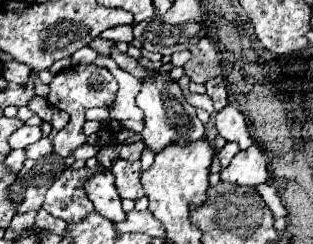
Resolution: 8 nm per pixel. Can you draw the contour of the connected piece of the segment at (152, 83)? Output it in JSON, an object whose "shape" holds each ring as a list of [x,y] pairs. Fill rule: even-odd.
{"shape":[[[160,77],[142,79],[142,91],[136,95],[136,105],[144,113],[146,127],[142,129],[142,139],[144,139],[146,147],[150,147],[154,153],[162,151],[172,141],[178,141],[180,145],[184,145],[184,143],[196,141],[204,135],[204,125],[196,117],[196,109],[186,103],[182,89],[176,81],[164,81]]]}

